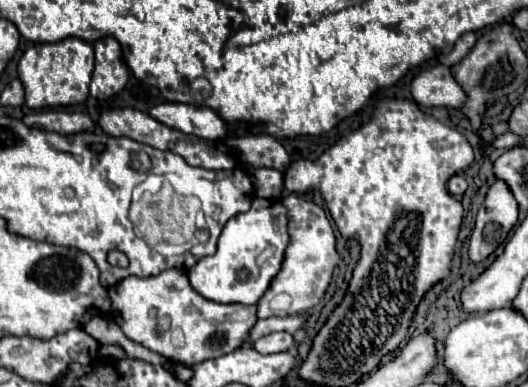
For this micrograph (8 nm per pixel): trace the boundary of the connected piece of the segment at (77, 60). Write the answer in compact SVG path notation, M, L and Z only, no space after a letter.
M65 38L61 42L39 44L37 50L39 58L33 58L31 46L19 60L19 80L25 88L25 104L33 110L81 104L89 96L89 82L95 66L93 44L79 38Z

